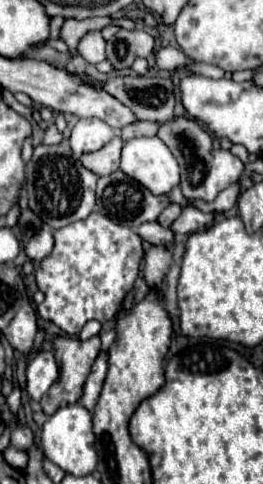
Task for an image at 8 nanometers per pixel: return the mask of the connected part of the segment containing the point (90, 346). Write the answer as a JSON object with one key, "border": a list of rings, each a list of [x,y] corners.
{"border":[[[57,337],[53,341],[55,347],[55,359],[59,365],[59,380],[54,382],[45,397],[45,405],[42,411],[50,416],[63,404],[79,401],[83,395],[83,385],[89,375],[89,369],[101,351],[99,337],[93,337],[89,341],[81,339],[65,339]]]}

